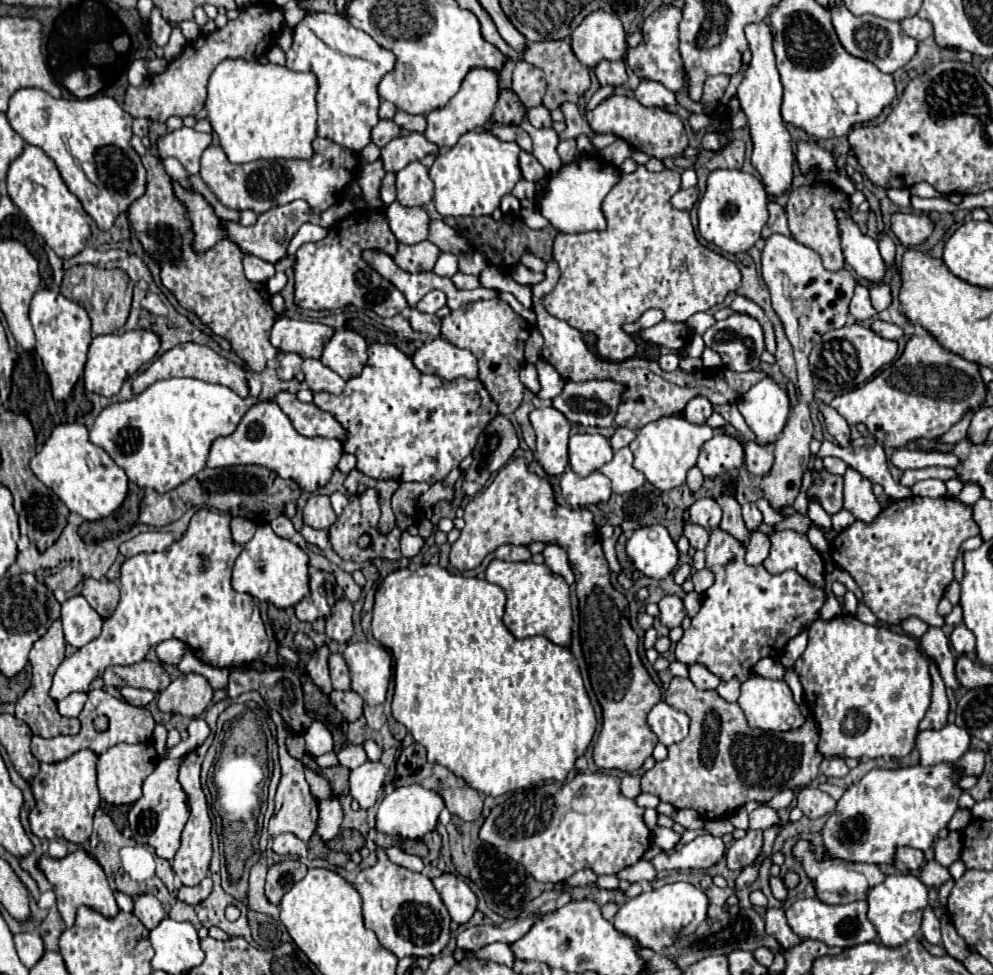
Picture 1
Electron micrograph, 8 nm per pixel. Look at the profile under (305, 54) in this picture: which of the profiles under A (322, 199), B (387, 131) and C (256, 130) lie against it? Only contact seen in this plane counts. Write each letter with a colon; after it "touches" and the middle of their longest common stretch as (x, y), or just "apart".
A: touches (337, 143)
B: touches (371, 130)
C: touches (316, 92)

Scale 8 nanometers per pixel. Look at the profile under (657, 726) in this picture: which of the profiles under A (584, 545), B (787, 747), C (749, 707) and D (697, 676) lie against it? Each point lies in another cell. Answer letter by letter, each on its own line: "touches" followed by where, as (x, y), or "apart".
A: touches (648, 724)
B: touches (685, 714)
C: apart
D: apart

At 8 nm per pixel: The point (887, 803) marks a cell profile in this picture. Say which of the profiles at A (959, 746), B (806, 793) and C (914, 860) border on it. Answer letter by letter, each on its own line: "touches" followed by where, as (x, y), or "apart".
A: touches (938, 764)
B: touches (834, 808)
C: touches (905, 846)

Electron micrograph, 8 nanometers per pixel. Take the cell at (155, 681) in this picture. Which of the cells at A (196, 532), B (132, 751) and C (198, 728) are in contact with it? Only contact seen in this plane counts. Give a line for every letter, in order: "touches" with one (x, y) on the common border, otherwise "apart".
A: touches (122, 665)
B: apart
C: apart

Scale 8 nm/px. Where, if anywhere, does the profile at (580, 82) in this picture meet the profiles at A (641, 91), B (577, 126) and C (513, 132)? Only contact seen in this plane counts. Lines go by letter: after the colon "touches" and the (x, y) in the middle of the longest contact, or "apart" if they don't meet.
A: apart
B: touches (568, 102)
C: apart

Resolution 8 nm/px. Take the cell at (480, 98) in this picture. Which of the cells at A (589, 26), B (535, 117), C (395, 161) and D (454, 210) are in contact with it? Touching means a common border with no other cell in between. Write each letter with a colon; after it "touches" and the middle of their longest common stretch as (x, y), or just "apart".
A: apart
B: apart
C: touches (431, 142)
D: touches (460, 136)

